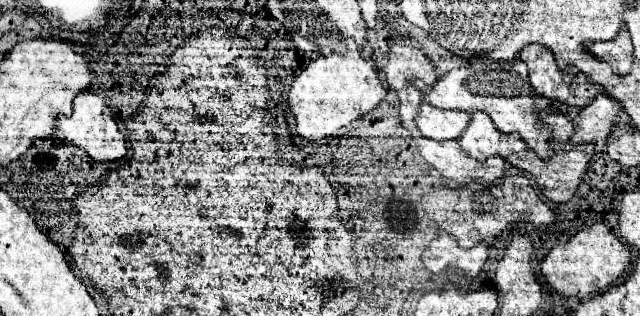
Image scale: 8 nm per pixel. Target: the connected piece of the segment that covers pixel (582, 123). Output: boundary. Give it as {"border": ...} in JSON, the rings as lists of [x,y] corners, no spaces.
{"border":[[[599,94],[589,106],[581,108],[579,114],[573,118],[575,134],[571,136],[571,144],[583,144],[591,142],[595,144],[595,150],[601,150],[605,154],[605,136],[609,126],[617,120],[621,114],[621,106],[617,100],[613,100],[607,94]]]}

